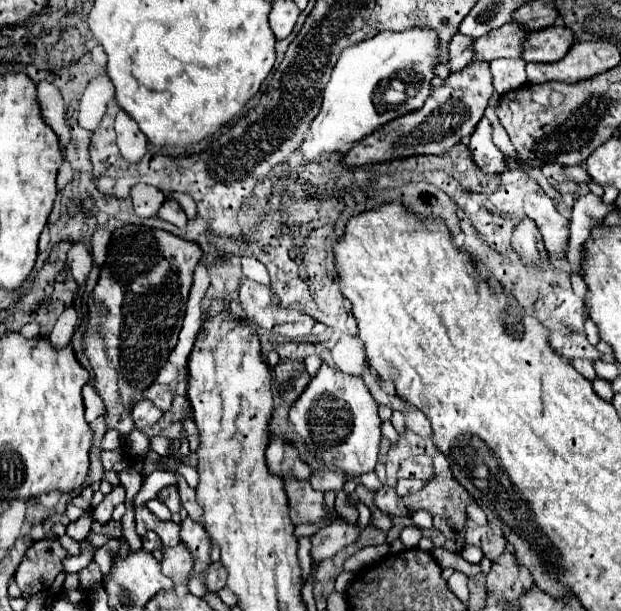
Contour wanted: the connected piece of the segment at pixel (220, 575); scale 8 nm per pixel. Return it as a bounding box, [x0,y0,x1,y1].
[207,563,227,591]

